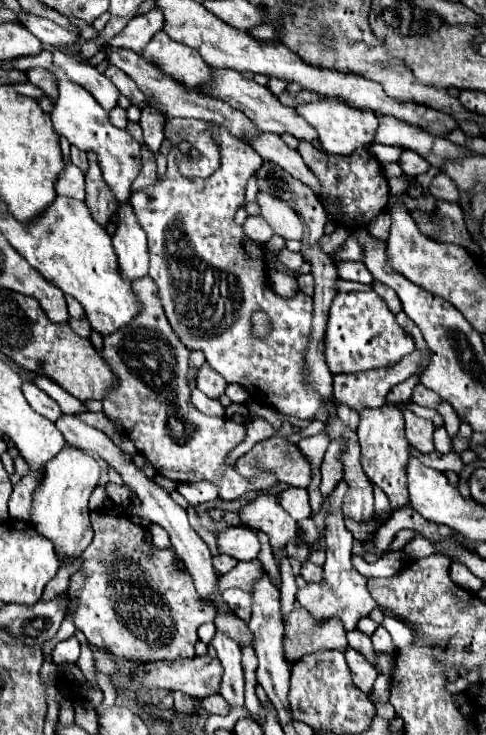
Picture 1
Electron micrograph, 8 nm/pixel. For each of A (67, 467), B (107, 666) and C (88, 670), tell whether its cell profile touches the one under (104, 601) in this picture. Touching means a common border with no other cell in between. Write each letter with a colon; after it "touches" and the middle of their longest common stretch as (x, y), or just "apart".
A: touches (92, 535)
B: touches (102, 649)
C: touches (85, 638)

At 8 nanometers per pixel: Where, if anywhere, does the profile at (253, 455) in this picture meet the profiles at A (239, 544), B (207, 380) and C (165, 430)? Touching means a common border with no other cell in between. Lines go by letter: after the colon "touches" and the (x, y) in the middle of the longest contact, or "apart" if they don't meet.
A: apart
B: apart
C: touches (256, 474)

